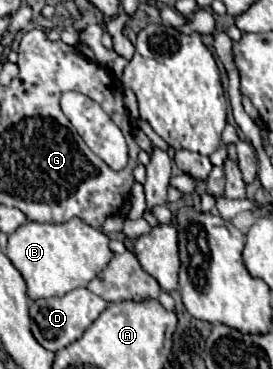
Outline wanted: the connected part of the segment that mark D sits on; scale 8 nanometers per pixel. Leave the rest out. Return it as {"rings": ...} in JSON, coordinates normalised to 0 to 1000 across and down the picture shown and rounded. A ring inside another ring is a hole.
{"rings":[[[278,780],[249,797],[234,797],[227,808],[161,808],[161,813],[125,813],[117,829],[110,829],[110,856],[125,867],[125,905],[132,905],[132,921],[190,949],[190,954],[212,954],[227,949],[234,938],[264,932],[271,921],[286,921],[308,894],[366,856],[366,846],[381,846],[388,835],[388,818],[337,797],[322,780]]]}

